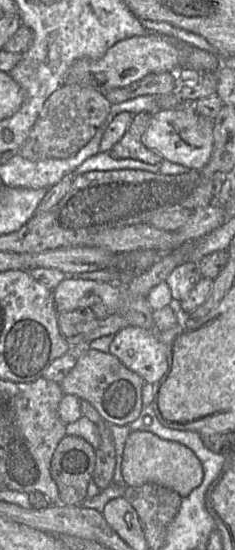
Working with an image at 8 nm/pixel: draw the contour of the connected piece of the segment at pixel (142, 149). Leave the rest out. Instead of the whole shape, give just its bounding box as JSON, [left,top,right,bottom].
[108,112,163,165]

